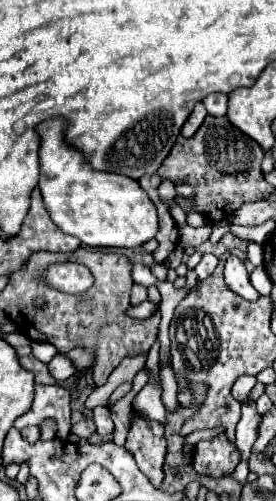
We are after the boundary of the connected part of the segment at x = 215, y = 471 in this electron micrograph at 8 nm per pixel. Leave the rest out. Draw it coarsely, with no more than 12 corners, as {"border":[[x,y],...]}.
{"border":[[225,432],[193,448],[197,474],[221,478],[241,452]]}

